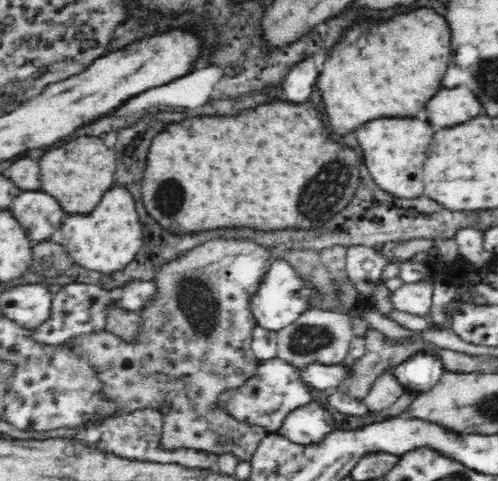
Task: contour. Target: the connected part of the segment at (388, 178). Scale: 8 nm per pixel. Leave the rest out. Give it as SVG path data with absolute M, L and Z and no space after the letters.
M386 118L368 122L366 126L362 126L362 130L356 130L354 136L360 144L366 168L370 170L370 176L376 182L376 186L390 196L412 200L424 194L422 162L426 158L428 144L432 142L432 134L432 128L422 120Z

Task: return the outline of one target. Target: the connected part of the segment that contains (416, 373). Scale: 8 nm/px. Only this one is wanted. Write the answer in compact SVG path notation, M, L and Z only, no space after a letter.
M419 353L386 370L407 392L421 393L428 390L444 370L440 359L433 353Z

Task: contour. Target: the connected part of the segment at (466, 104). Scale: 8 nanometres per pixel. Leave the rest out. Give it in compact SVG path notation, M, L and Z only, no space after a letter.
M468 88L442 90L424 108L426 122L434 128L452 128L480 114L480 106Z

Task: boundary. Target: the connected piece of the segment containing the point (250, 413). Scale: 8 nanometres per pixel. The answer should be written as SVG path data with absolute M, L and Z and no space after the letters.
M282 358L264 361L258 369L258 376L246 382L241 389L228 390L221 394L222 405L239 421L260 425L267 432L276 432L283 416L297 406L313 400L310 385L300 378L300 369L290 366Z

